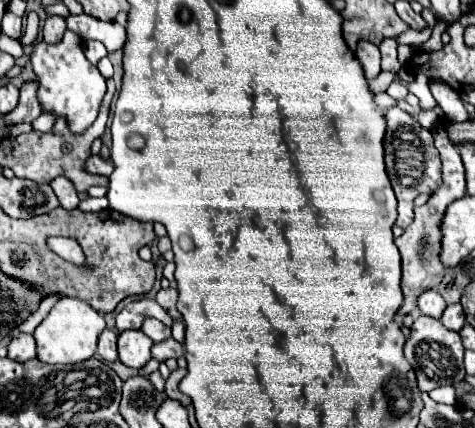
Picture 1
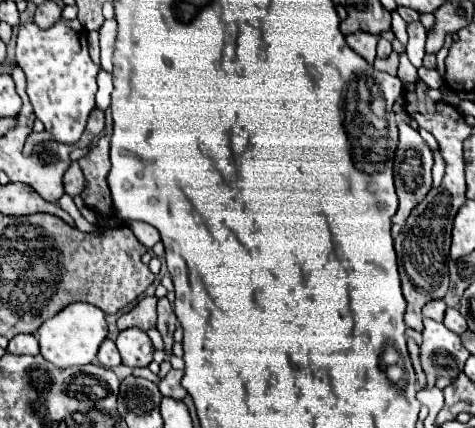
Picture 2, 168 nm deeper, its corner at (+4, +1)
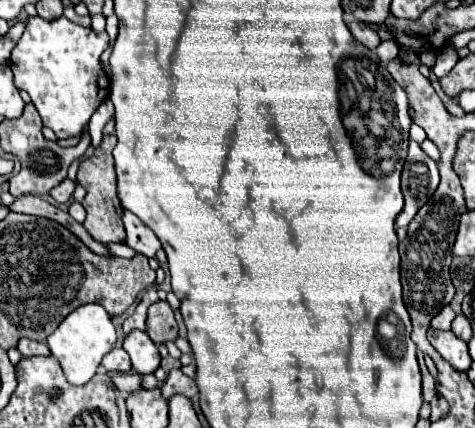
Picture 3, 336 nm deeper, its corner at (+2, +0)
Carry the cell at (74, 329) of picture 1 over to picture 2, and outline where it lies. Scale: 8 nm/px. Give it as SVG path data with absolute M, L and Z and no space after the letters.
M71 303L65 309L61 309L57 315L49 317L49 321L45 321L37 329L41 355L57 367L73 367L73 365L93 363L97 349L105 337L107 337L105 313L89 303Z

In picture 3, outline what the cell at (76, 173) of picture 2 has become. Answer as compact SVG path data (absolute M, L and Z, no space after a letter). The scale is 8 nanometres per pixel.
M67 178L67 180L63 180L59 186L53 188L53 198L55 198L59 204L61 204L61 202L69 202L73 190L75 190L75 182L71 182L71 180Z

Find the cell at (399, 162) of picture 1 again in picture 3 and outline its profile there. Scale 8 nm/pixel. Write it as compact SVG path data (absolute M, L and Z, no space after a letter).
M417 142L409 144L409 154L401 174L401 190L405 196L405 208L397 216L395 224L399 228L409 226L419 208L423 208L439 184L439 170L435 160L431 160Z

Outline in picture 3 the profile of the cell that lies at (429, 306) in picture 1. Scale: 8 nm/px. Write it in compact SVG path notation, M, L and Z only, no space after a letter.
M445 306L445 308L433 318L431 326L433 326L433 328L439 328L439 330L449 330L453 318L455 318L455 312L451 310L451 306Z

